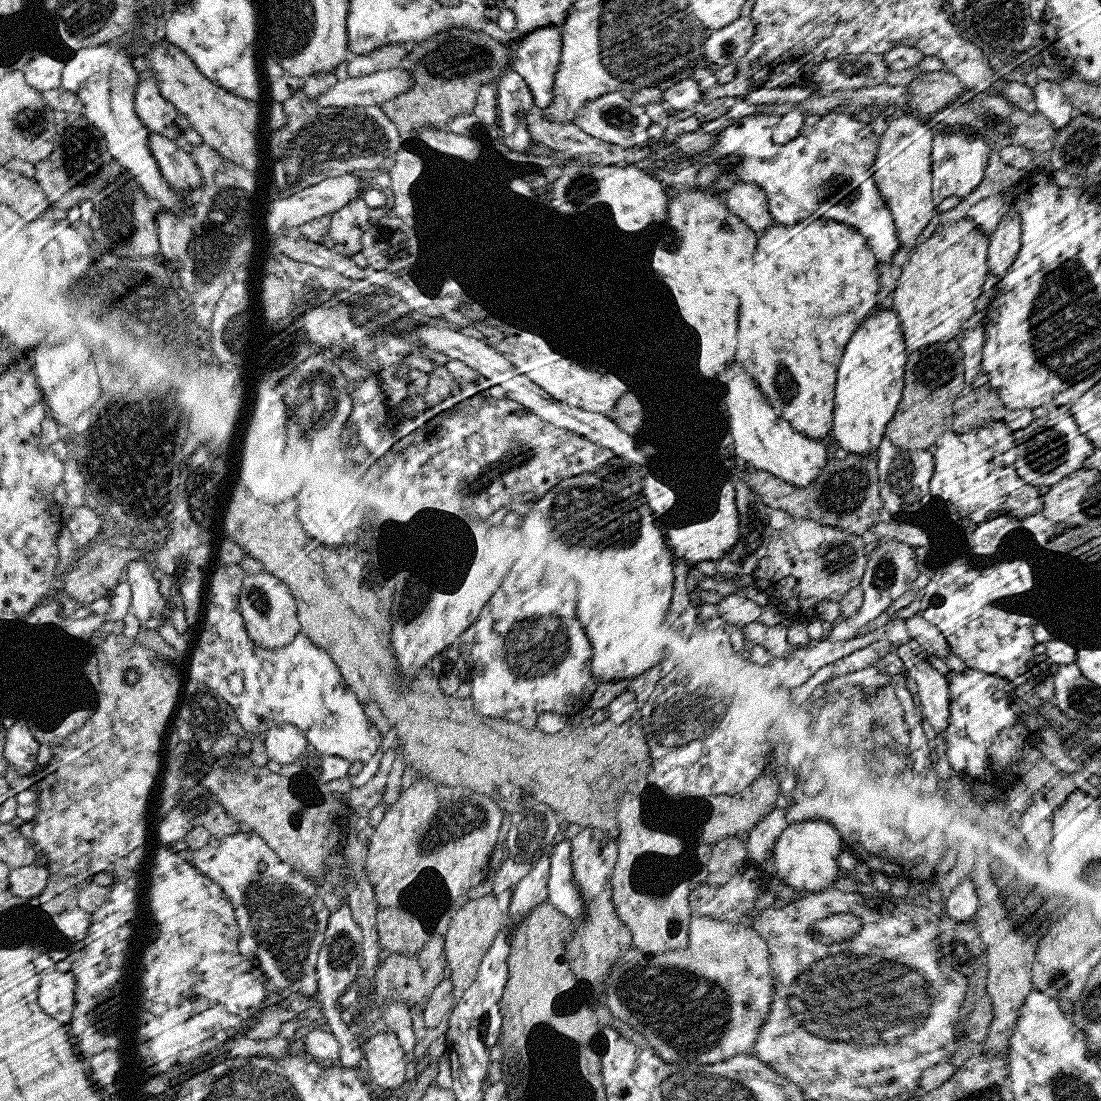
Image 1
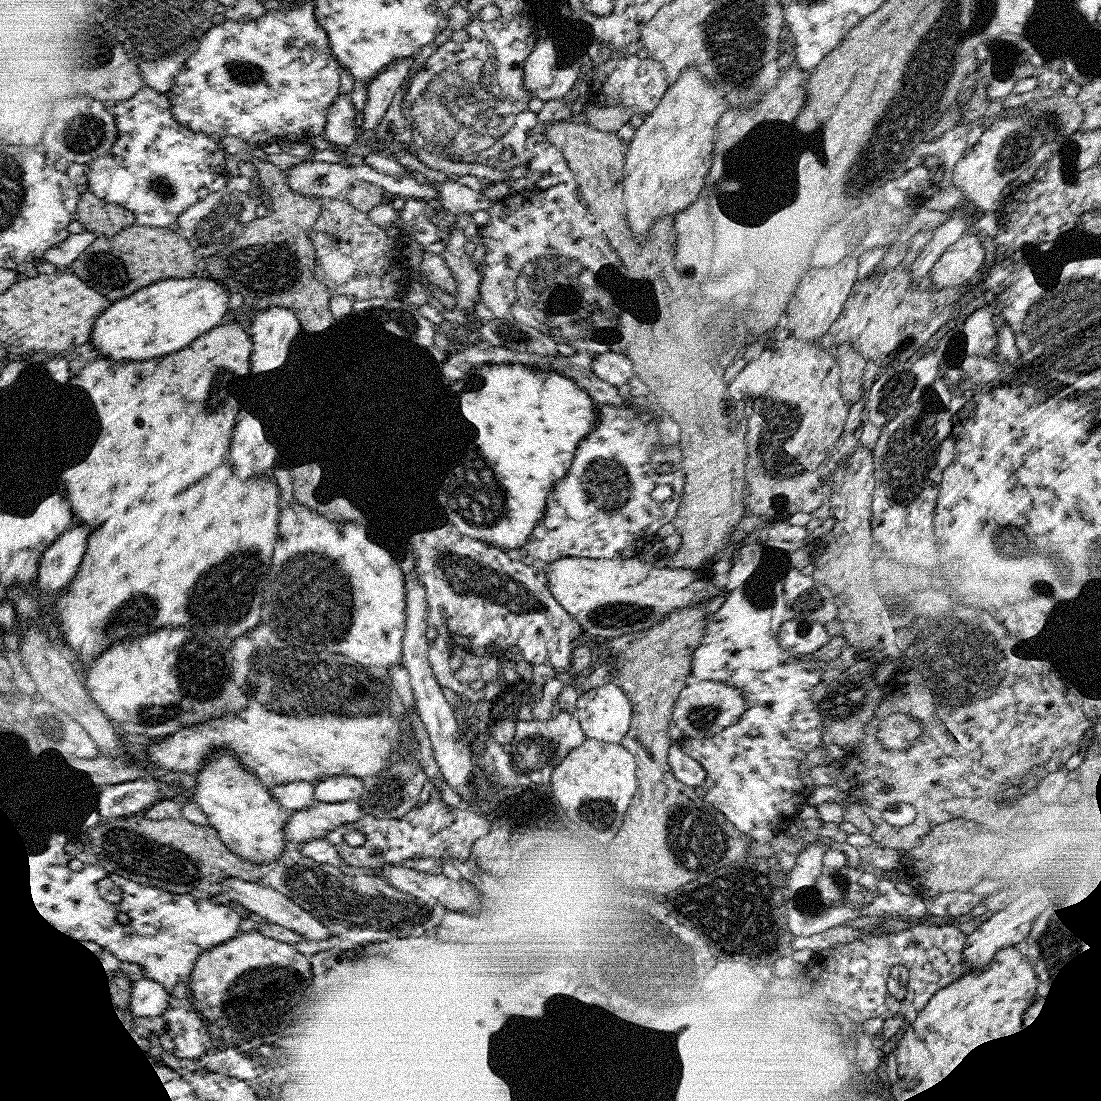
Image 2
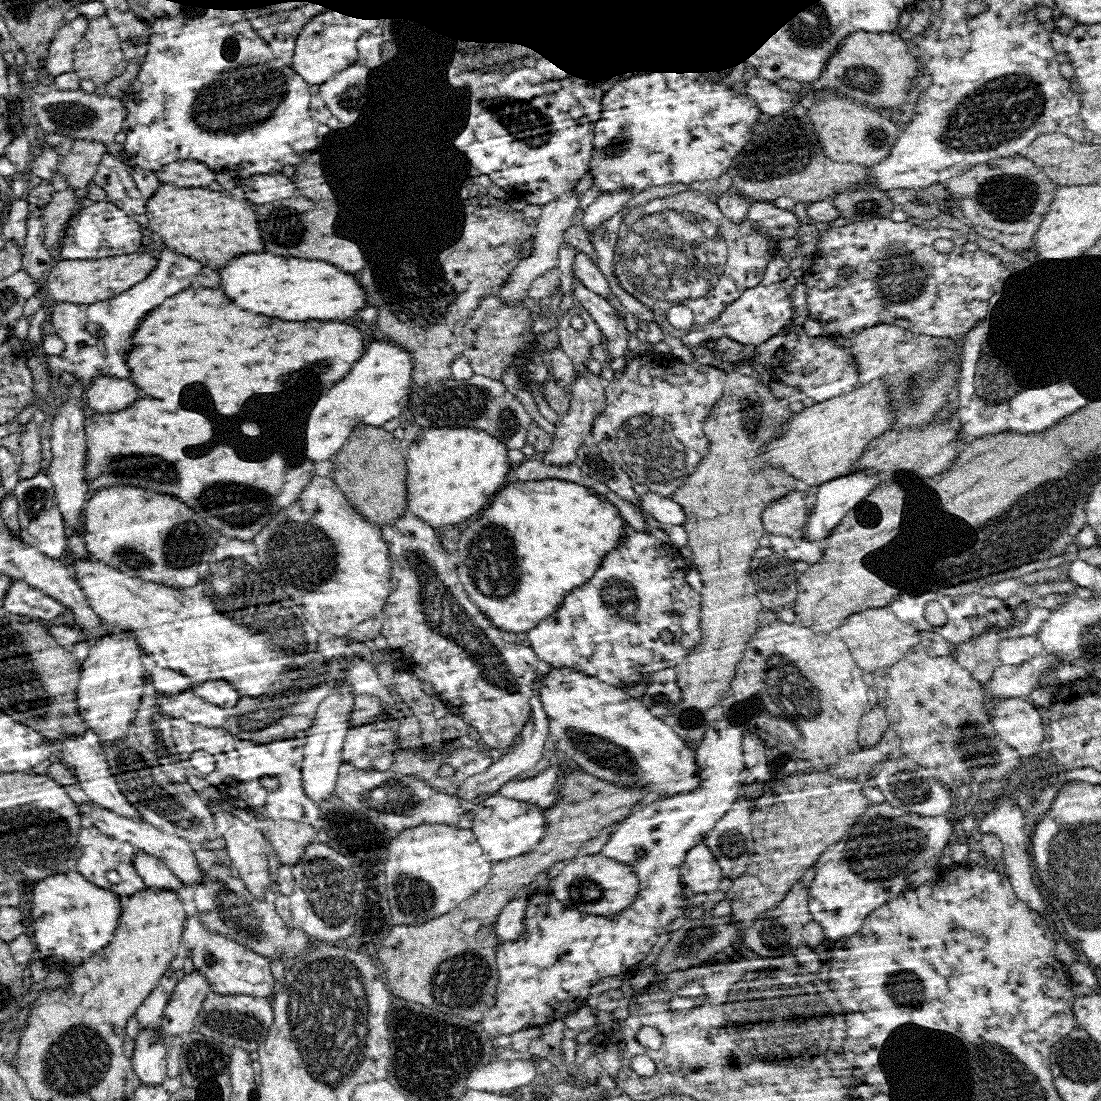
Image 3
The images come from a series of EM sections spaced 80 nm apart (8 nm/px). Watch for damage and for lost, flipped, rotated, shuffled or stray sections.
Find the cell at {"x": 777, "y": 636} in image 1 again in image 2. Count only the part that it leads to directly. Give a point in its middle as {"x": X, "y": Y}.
{"x": 455, "y": 257}

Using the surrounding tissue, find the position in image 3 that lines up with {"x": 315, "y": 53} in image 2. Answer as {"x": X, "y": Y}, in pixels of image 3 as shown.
{"x": 589, "y": 132}

